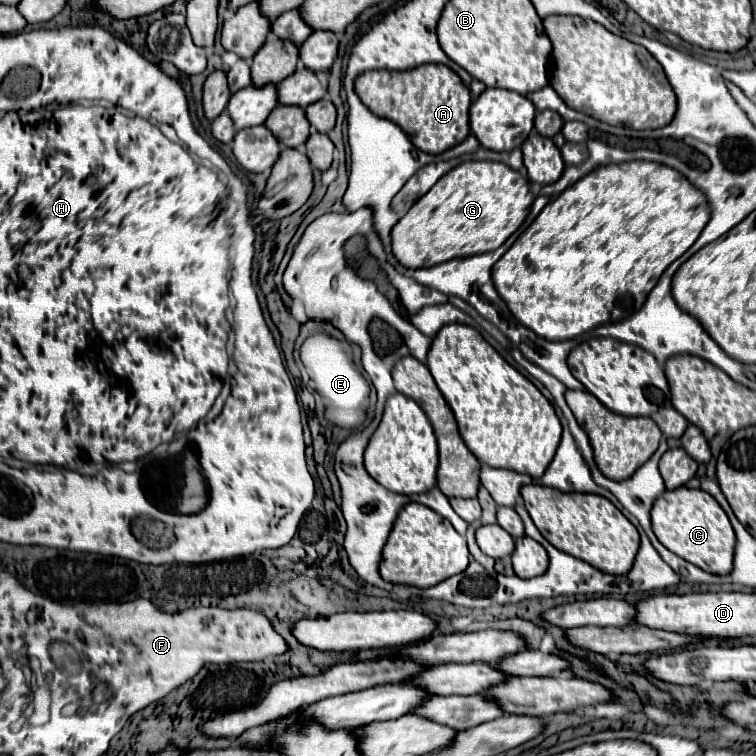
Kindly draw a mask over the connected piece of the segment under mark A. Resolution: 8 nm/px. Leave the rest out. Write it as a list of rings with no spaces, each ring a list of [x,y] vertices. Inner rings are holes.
[[[419,65],[409,71],[365,71],[355,79],[355,93],[371,113],[399,125],[423,153],[439,155],[469,135],[469,89],[445,65]]]

